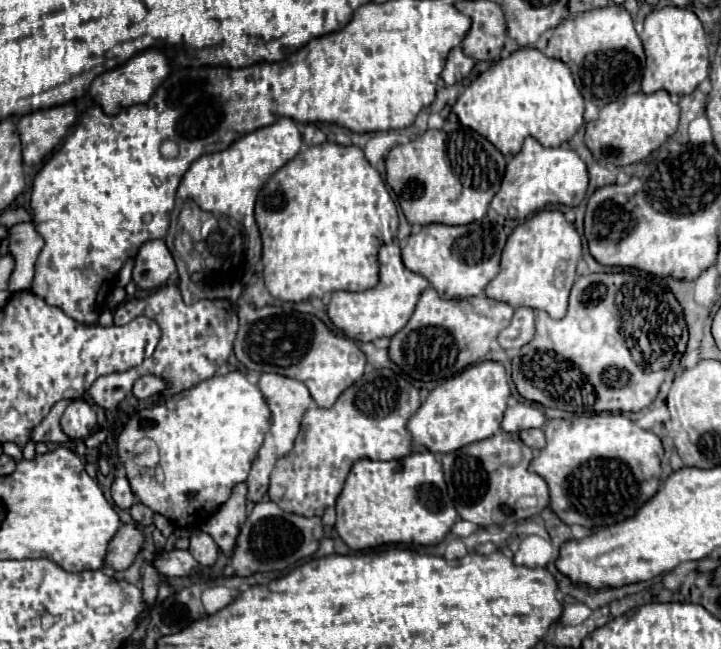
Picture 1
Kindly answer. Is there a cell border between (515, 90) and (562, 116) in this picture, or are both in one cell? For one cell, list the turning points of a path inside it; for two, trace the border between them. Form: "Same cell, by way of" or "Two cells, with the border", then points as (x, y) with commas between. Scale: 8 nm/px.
Same cell, by way of (545, 105)

